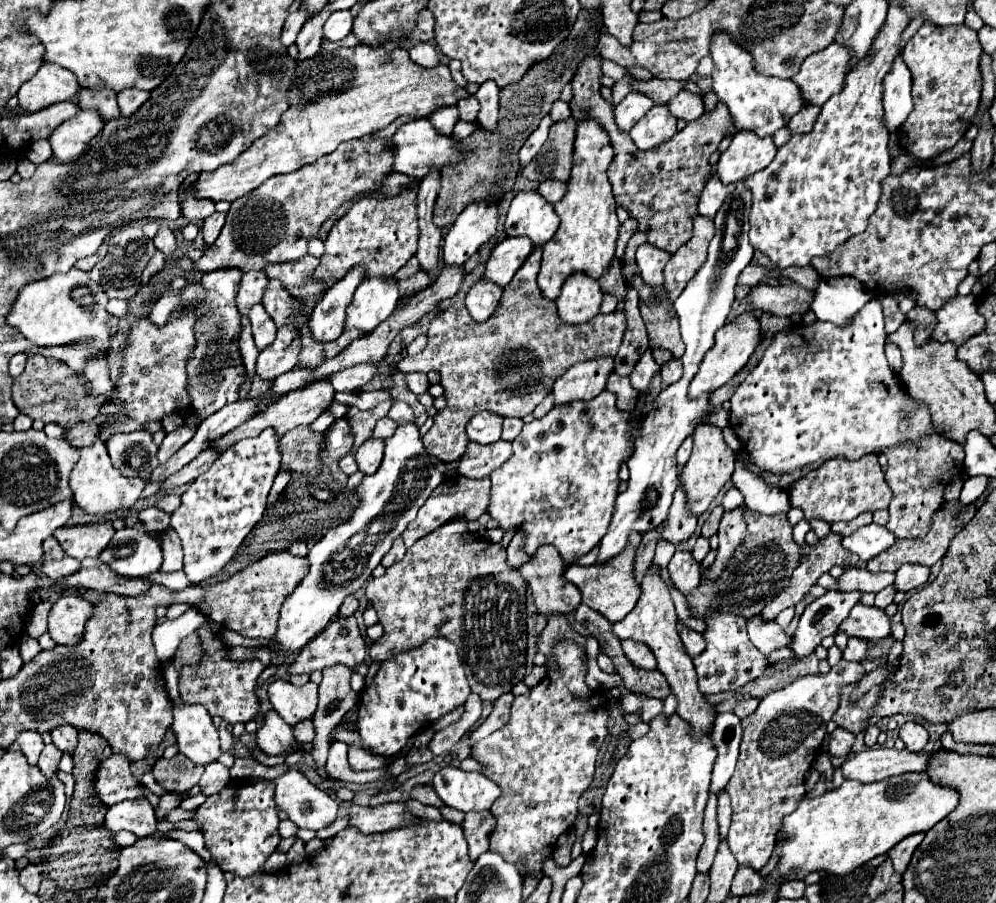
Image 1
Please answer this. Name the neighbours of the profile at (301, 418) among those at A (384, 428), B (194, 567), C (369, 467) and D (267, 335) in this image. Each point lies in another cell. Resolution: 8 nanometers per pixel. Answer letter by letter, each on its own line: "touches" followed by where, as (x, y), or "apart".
A: apart
B: touches (250, 437)
C: apart
D: apart

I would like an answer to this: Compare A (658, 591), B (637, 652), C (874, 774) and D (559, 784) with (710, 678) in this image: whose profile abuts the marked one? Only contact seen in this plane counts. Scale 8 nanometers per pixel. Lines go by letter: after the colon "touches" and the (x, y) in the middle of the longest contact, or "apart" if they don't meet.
A: touches (697, 678)
B: apart
C: apart
D: apart

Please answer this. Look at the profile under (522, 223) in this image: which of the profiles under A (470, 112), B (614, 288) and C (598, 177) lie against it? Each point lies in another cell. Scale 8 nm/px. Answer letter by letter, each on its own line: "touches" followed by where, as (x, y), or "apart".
A: apart
B: apart
C: touches (557, 228)

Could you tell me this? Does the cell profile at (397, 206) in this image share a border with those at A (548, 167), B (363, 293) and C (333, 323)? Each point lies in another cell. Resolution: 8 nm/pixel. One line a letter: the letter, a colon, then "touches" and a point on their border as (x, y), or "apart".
A: apart
B: touches (380, 275)
C: touches (348, 271)

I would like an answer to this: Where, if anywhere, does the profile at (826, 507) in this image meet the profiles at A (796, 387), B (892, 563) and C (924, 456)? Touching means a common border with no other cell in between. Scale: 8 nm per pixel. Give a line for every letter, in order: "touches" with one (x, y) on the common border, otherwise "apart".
A: touches (849, 458)
B: apart
C: touches (890, 490)

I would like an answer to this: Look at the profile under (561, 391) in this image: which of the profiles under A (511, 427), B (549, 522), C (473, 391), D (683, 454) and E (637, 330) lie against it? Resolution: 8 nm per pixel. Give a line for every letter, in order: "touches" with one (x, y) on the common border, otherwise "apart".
A: apart
B: touches (580, 399)
C: touches (577, 362)
D: apart
E: touches (614, 363)

